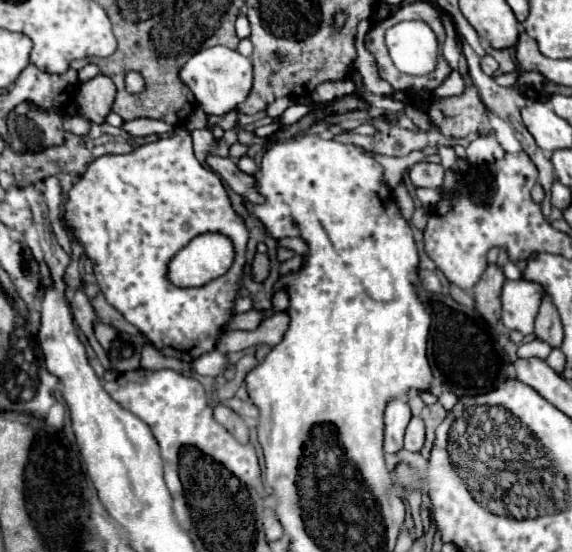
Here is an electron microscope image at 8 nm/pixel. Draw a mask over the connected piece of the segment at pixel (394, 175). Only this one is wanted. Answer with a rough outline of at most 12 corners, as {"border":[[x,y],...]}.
{"border":[[422,151],[406,157],[372,155],[384,167],[392,189],[402,181],[410,165],[426,159]]}

